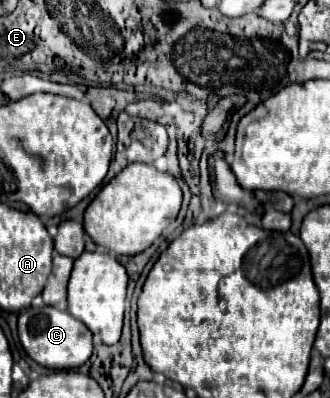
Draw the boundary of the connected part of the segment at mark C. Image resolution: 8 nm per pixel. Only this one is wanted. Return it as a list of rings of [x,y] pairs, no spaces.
[[[51,305],[29,307],[27,311],[19,313],[19,341],[25,353],[43,367],[79,367],[93,353],[91,331],[81,321],[73,319],[67,311],[59,311]]]

